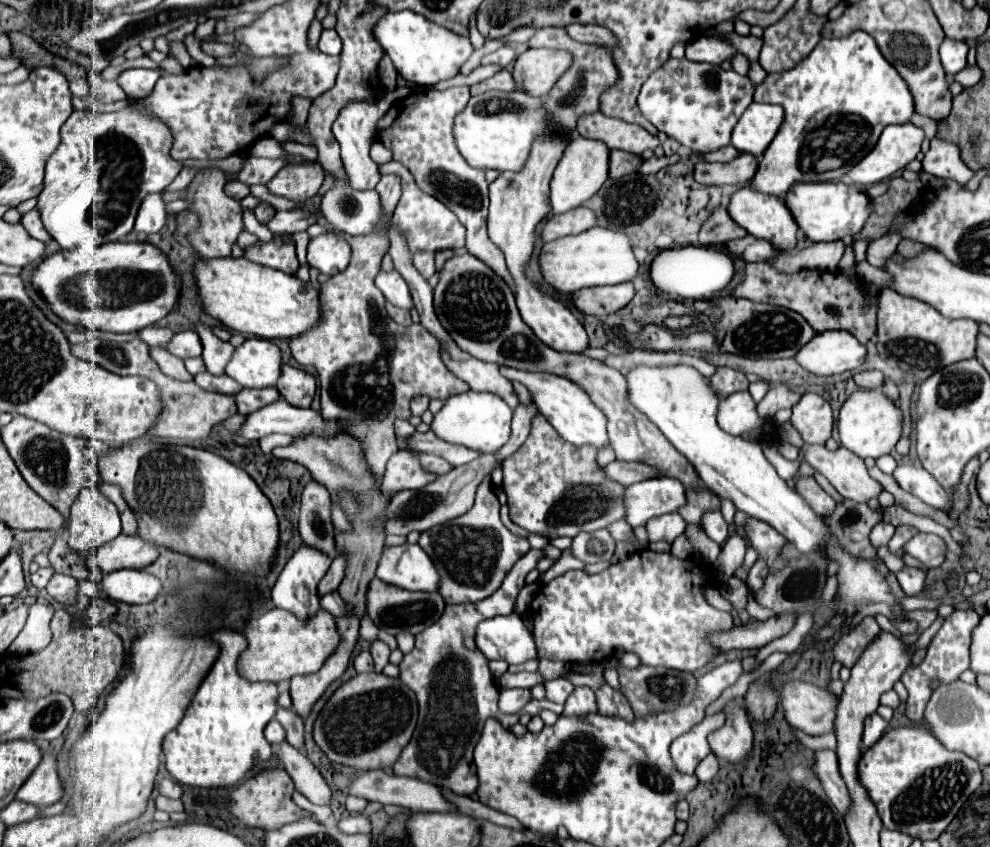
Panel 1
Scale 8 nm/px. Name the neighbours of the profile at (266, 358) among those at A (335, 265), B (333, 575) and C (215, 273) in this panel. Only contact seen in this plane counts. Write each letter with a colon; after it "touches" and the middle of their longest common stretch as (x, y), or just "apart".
A: apart
B: apart
C: touches (259, 337)

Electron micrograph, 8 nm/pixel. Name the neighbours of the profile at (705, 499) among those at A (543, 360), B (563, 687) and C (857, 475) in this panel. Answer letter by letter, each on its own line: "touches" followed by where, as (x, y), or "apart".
A: touches (693, 489)
B: apart
C: apart

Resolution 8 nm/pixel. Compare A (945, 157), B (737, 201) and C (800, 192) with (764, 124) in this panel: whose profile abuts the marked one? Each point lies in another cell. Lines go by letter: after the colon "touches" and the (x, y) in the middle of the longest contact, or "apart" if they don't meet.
A: apart
B: apart
C: apart

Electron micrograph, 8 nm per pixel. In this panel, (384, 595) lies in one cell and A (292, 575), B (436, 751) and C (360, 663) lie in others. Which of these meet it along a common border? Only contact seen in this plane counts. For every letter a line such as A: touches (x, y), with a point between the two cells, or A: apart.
A: apart
B: touches (433, 622)
C: apart

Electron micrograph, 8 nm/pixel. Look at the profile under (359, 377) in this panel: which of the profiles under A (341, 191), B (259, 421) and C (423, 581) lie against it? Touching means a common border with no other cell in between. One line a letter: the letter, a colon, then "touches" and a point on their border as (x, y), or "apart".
A: touches (367, 232)
B: touches (330, 421)
C: apart

